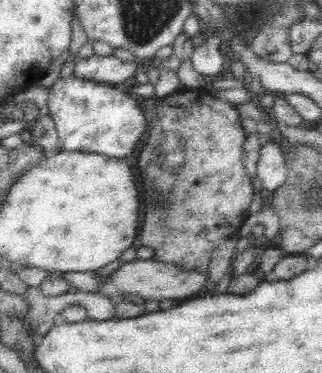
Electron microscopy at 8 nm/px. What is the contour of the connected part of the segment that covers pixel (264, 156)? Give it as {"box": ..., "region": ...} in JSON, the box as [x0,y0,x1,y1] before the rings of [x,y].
{"box":[257,140,288,192],"region":[[[276,140],[259,149],[257,177],[261,180],[262,189],[274,192],[278,187],[285,185],[288,169],[283,148],[284,143]]]}

